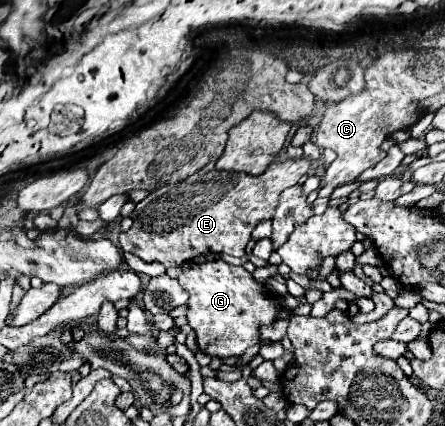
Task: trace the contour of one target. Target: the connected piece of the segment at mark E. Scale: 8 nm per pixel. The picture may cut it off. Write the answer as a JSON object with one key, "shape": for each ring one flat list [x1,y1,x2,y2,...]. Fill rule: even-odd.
{"shape":[[310,159,274,161,260,177,228,171,198,171,176,185,164,185,152,191,144,201,136,203,132,213,132,227,118,237,123,251,136,255,142,261,164,263,176,267,198,255,246,255,246,243,252,229,262,219,272,219,278,195,286,187,300,181,310,171]]}

